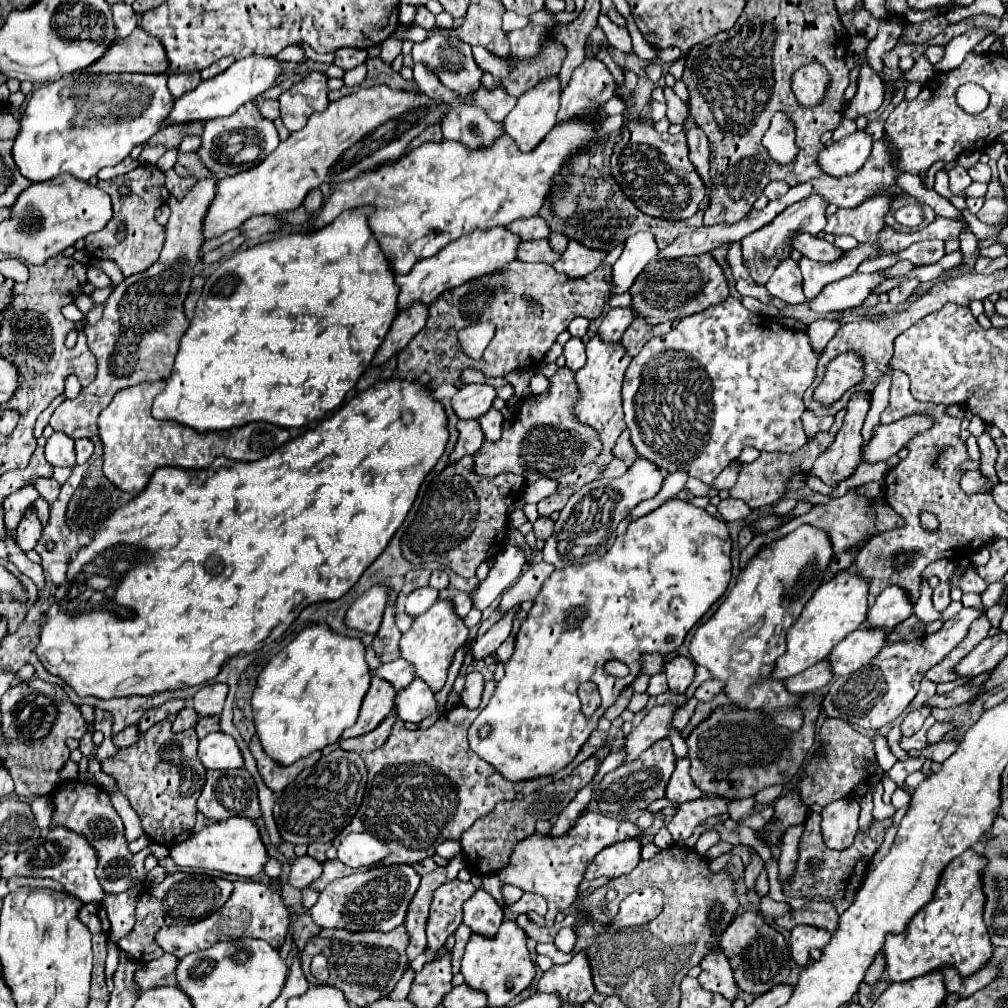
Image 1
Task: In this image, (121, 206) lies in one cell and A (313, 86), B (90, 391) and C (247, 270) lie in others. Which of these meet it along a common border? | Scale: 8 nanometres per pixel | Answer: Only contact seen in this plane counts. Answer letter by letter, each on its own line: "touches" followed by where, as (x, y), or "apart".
A: apart
B: touches (142, 271)
C: apart

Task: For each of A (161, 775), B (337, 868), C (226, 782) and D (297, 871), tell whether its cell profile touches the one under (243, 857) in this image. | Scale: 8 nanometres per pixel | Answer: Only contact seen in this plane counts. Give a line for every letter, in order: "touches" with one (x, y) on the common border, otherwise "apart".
A: touches (180, 841)
B: apart
C: touches (232, 817)
D: apart

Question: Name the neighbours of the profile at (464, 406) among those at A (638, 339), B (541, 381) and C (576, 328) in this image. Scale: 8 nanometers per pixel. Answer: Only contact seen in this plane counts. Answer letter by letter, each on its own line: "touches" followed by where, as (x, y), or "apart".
A: apart
B: apart
C: apart

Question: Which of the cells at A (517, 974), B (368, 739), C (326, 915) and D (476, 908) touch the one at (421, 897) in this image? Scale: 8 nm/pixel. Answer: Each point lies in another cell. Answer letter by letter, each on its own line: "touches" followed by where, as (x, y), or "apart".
A: apart
B: apart
C: touches (411, 900)
D: apart

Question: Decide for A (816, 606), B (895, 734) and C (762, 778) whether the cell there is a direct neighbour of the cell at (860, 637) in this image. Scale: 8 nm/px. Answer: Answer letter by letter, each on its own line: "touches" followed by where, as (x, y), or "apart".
A: touches (843, 639)
B: apart
C: apart

